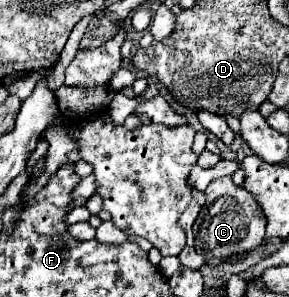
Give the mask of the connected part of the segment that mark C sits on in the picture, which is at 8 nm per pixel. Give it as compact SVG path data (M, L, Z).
M225 176L213 180L207 186L205 194L207 202L193 224L193 234L195 234L195 250L207 256L209 266L217 266L235 254L249 252L259 244L263 244L267 218L263 214L261 204L249 190L245 190L243 186L235 186L233 180Z

